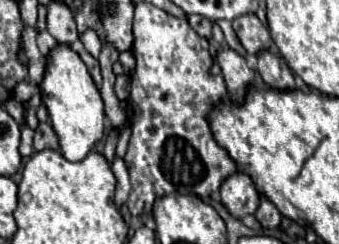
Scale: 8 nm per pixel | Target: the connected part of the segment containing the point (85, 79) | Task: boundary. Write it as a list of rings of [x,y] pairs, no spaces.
[[[57,45],[55,49],[49,51],[41,89],[45,93],[45,107],[49,111],[51,125],[59,137],[61,153],[69,161],[81,161],[103,137],[105,111],[103,111],[101,95],[85,63],[69,45]]]

